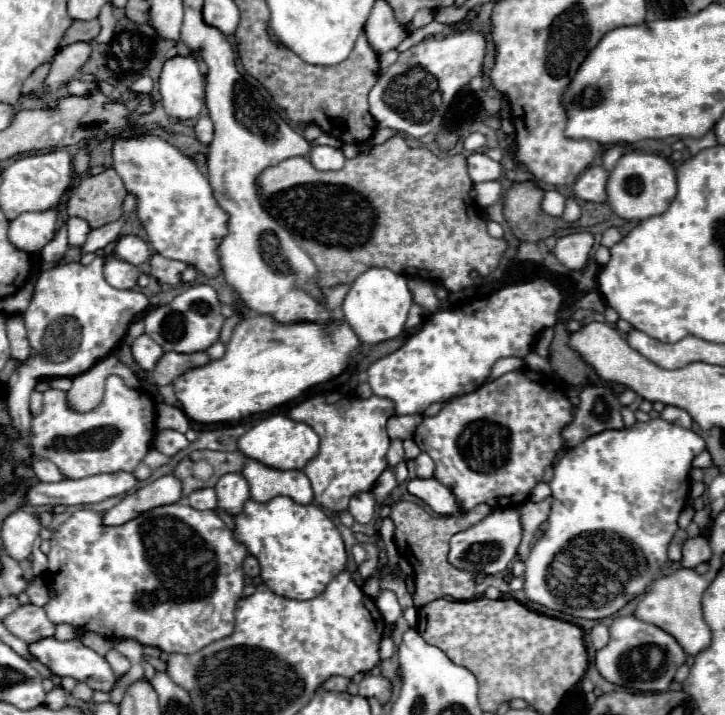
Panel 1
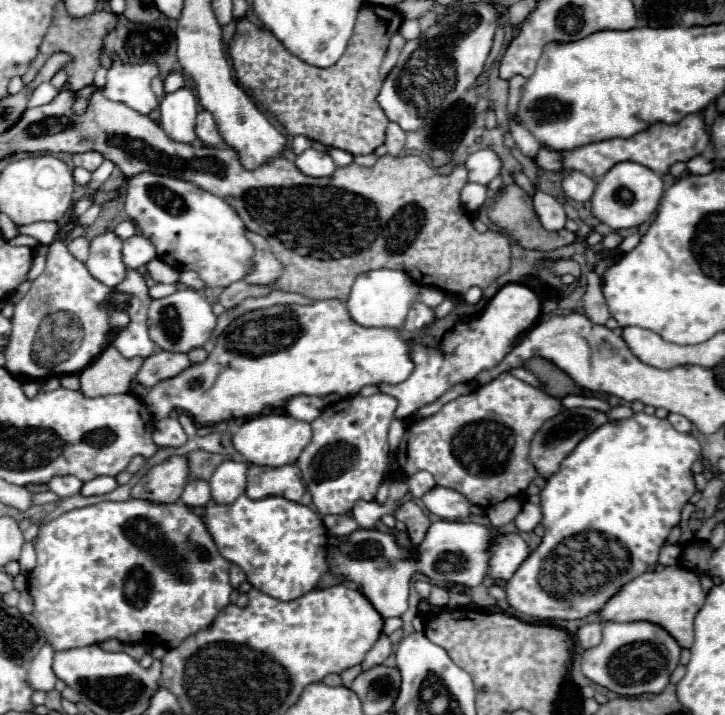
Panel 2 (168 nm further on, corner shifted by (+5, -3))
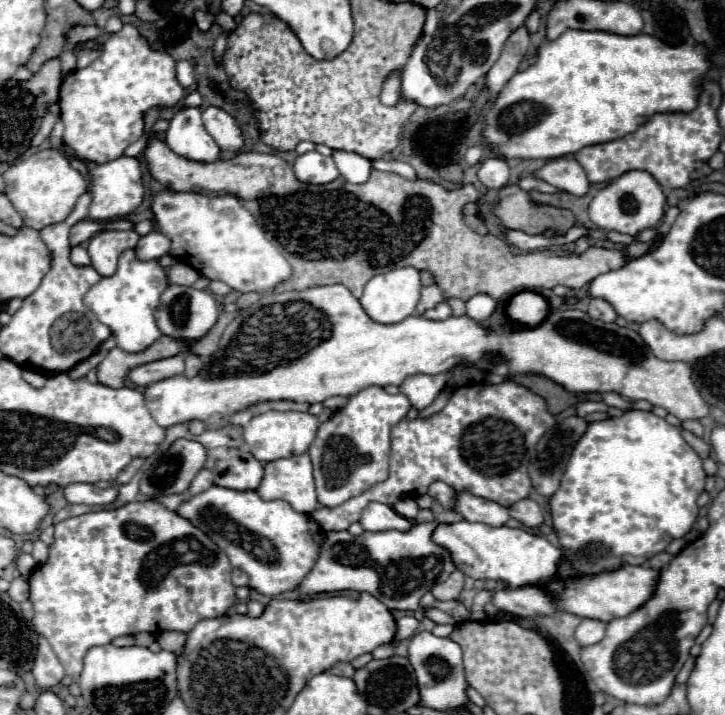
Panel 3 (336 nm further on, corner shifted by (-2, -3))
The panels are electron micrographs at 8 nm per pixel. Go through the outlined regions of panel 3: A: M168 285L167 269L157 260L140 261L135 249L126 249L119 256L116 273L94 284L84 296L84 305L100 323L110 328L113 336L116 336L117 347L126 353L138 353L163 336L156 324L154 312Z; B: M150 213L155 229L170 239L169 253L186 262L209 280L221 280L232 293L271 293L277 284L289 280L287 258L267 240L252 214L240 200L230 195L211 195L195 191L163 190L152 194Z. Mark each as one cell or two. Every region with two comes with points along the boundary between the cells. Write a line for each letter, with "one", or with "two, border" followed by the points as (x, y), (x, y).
A: one
B: one

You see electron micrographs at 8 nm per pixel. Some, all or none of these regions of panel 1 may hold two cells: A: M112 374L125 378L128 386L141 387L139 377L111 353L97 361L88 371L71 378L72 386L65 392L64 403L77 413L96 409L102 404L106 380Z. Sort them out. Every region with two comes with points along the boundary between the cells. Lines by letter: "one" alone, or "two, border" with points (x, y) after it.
A: one

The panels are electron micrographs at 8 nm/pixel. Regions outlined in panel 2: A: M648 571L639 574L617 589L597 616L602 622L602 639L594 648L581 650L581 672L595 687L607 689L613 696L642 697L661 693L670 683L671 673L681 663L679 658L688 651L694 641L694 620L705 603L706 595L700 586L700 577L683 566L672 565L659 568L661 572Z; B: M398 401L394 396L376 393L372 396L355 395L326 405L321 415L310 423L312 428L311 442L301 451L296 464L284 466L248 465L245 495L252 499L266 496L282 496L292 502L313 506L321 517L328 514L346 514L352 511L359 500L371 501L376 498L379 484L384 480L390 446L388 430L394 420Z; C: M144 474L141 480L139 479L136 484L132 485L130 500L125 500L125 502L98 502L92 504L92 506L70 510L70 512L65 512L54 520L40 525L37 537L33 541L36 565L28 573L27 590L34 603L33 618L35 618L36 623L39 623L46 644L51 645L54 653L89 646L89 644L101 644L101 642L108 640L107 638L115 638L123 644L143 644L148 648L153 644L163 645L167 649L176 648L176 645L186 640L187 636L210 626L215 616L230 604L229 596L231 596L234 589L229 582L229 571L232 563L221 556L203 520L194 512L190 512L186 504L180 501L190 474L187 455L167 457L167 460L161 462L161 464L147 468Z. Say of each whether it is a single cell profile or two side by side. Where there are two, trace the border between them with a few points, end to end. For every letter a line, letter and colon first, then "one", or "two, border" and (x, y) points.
A: two, border (603, 621), (623, 622), (643, 619), (658, 623), (684, 650)
B: two, border (296, 463), (306, 489), (310, 494), (312, 505)
C: two, border (131, 498), (149, 499), (163, 503), (179, 501)

